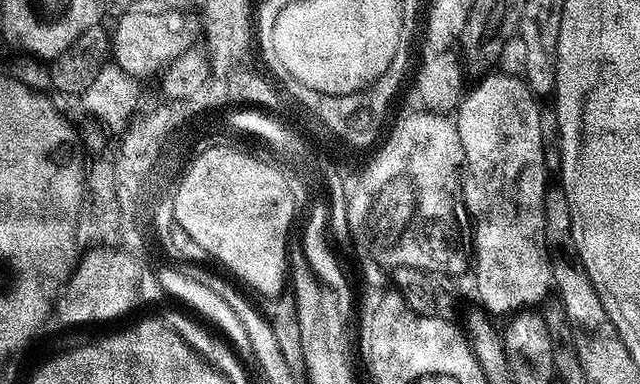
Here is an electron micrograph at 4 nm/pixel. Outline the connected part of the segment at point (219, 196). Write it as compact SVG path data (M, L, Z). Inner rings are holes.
M220 148L208 150L190 163L186 172L182 174L175 195L174 222L183 227L185 231L189 233L190 238L192 238L198 246L203 247L205 251L208 252L212 262L220 261L220 263L228 269L226 272L230 274L232 278L240 277L240 279L248 285L248 287L246 286L248 290L256 289L261 295L260 298L263 299L279 296L280 293L284 292L285 286L288 284L289 262L287 260L287 239L292 232L291 220L294 219L295 213L297 213L297 206L293 195L289 191L289 187L286 186L282 170L276 168L272 163L258 161L250 154L239 155L237 151L230 151L229 154L226 154L226 152Z

